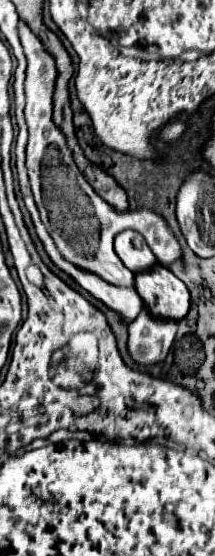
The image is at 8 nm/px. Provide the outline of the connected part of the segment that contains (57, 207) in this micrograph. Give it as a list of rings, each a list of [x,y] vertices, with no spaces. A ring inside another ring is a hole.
[[[21,21],[21,43],[27,57],[27,79],[25,79],[25,119],[29,127],[29,143],[27,143],[27,175],[31,183],[31,191],[41,215],[41,221],[45,223],[49,235],[53,237],[59,253],[63,259],[73,263],[79,269],[85,269],[107,283],[121,285],[121,287],[133,287],[133,281],[121,279],[121,269],[117,269],[117,253],[113,251],[113,239],[123,229],[137,229],[149,241],[151,251],[155,257],[159,257],[159,263],[165,267],[171,265],[181,257],[179,243],[171,229],[167,227],[165,219],[149,209],[139,211],[127,211],[117,213],[113,207],[109,207],[97,193],[91,189],[91,185],[85,181],[83,173],[77,169],[71,151],[65,143],[63,133],[57,129],[57,125],[51,119],[53,109],[53,89],[55,89],[55,61],[45,53],[45,47],[29,29],[25,29],[25,23]],[[49,147],[57,149],[57,155],[47,155]]]

